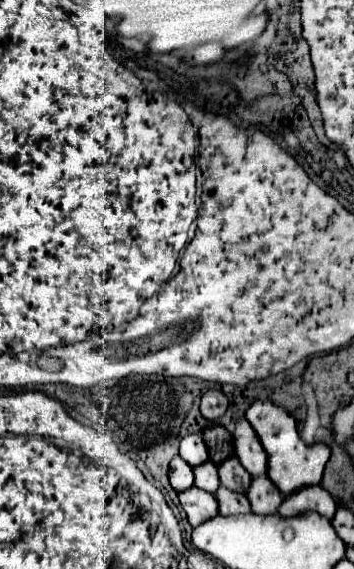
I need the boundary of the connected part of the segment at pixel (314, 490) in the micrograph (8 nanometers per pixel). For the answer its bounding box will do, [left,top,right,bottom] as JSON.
[279,485,335,519]

